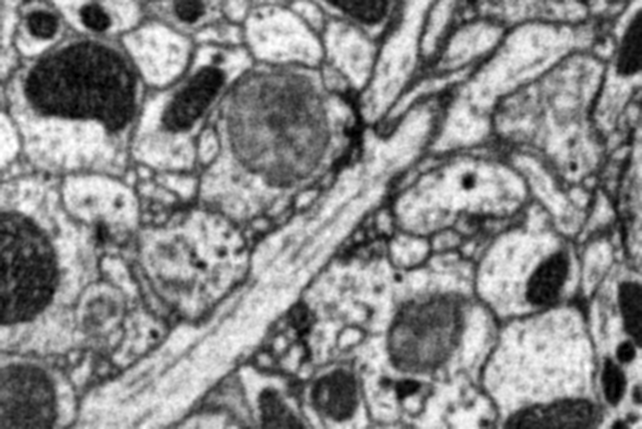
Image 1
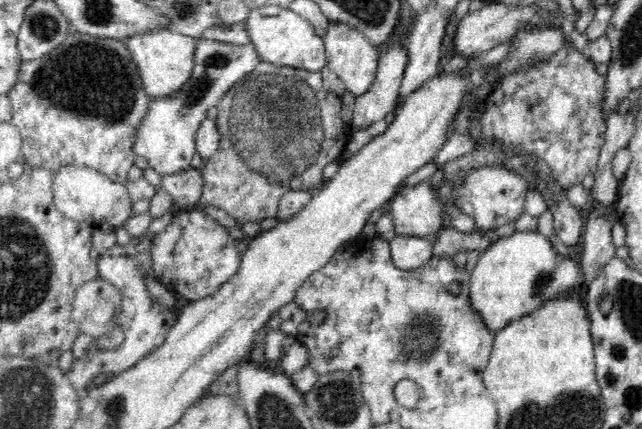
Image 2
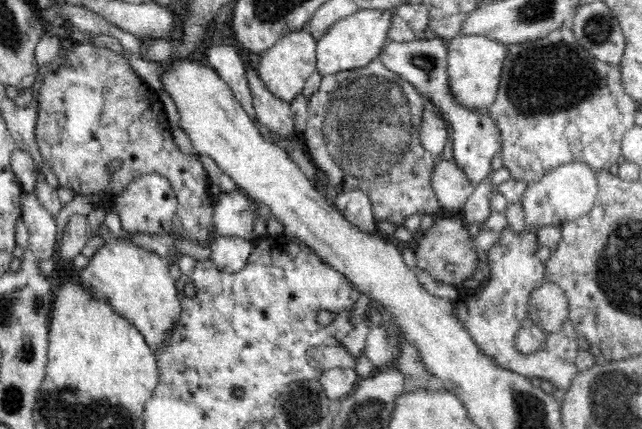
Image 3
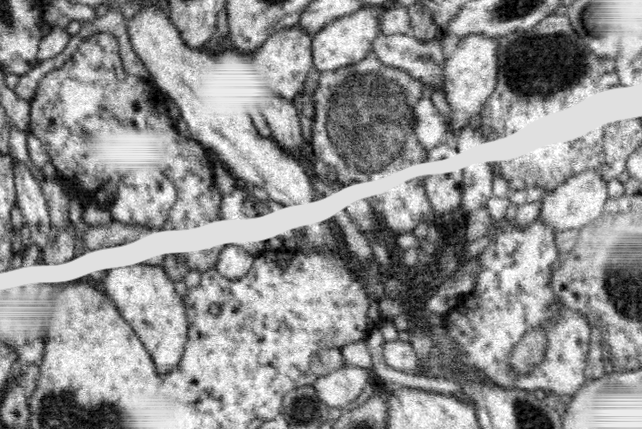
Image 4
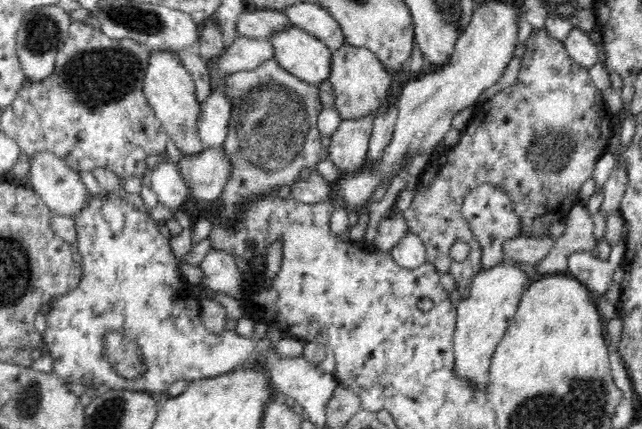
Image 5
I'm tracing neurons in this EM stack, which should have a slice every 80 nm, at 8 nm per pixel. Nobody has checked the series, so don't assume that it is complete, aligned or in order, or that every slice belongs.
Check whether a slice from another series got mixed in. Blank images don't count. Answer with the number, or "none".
none

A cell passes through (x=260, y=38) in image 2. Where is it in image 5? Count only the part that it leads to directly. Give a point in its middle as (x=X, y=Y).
(x=302, y=55)

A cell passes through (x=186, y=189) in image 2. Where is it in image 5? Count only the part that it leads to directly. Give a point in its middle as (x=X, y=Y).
(x=206, y=174)

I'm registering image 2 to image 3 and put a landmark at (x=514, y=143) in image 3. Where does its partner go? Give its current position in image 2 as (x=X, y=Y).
(x=127, y=143)

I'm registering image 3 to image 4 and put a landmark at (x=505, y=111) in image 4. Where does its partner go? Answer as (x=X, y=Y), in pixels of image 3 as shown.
(x=507, y=121)

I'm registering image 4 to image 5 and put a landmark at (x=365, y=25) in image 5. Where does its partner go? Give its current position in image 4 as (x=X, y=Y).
(x=273, y=14)

